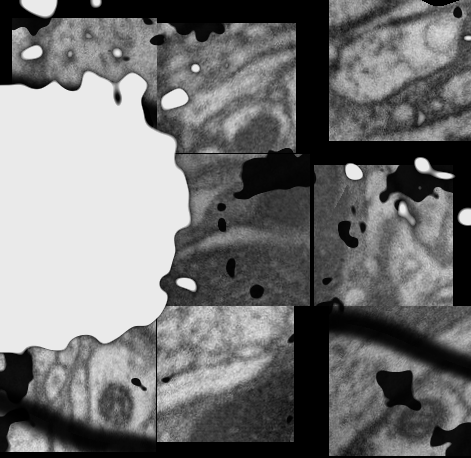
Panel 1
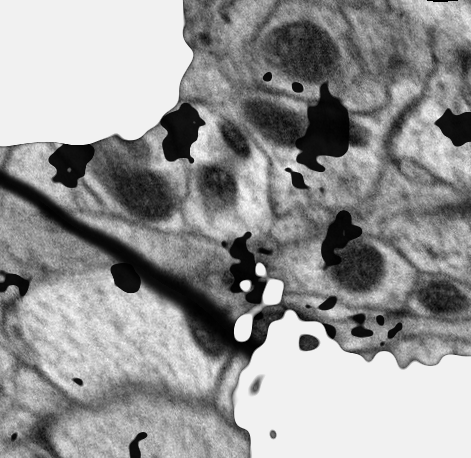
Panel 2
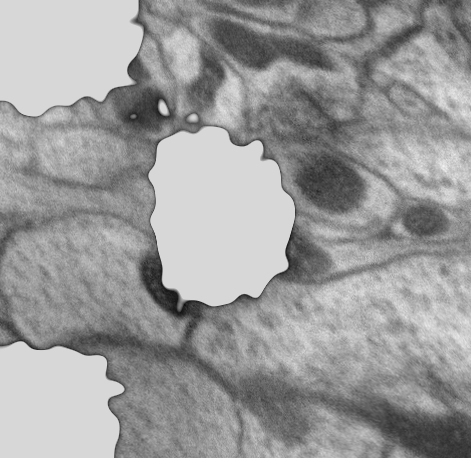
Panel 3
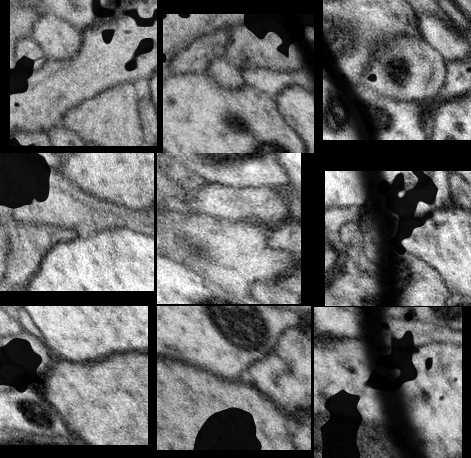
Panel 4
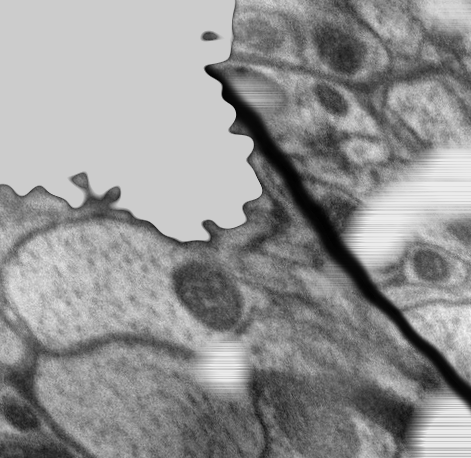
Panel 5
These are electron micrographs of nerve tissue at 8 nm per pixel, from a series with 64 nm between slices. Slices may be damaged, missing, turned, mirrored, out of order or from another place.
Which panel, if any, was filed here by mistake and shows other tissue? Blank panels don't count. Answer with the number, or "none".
1

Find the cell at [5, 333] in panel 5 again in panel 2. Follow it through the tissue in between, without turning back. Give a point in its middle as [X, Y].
[32, 390]

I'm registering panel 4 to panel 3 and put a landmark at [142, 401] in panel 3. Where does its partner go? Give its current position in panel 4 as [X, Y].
[185, 423]

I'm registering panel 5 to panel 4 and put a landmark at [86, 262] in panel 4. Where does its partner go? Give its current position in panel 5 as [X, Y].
[62, 249]

